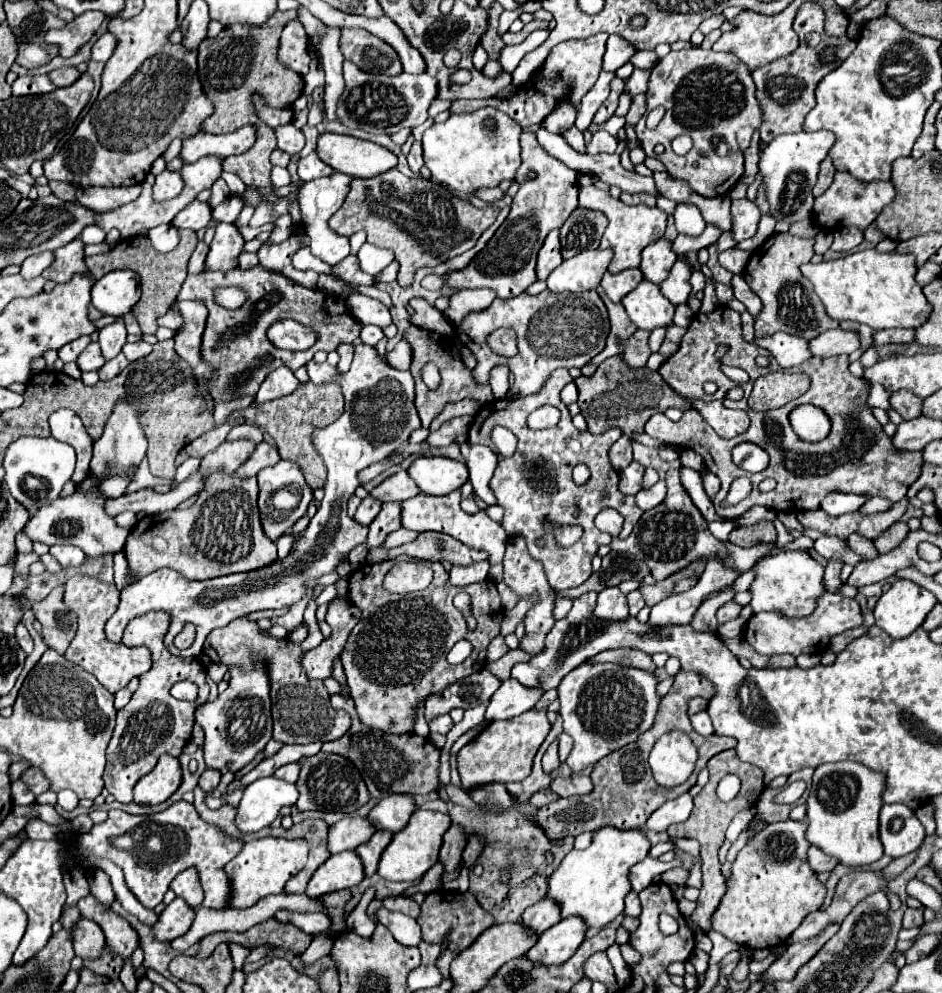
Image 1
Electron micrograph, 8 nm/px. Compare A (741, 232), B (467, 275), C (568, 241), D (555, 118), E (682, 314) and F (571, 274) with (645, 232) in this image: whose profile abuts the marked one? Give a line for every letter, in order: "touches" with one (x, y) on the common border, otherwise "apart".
A: apart
B: touches (577, 196)
C: touches (603, 215)
D: apart
E: apart
F: touches (611, 258)

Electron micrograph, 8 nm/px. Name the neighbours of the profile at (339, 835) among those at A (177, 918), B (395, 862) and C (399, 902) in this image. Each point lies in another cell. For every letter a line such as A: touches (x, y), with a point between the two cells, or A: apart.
A: apart
B: apart
C: apart

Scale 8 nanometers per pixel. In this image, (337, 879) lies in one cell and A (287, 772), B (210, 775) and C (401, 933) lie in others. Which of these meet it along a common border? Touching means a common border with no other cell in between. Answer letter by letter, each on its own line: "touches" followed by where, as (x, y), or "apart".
A: apart
B: apart
C: apart

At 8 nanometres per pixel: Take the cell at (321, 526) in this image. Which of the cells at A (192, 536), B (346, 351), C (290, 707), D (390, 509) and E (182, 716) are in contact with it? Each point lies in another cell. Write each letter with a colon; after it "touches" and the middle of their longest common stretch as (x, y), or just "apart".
A: touches (202, 579)
B: touches (350, 363)
C: touches (219, 627)
D: touches (368, 533)
E: touches (164, 635)

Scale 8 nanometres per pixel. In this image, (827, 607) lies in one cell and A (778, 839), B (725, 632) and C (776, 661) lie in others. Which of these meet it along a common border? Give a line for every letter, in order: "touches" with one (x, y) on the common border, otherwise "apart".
A: apart
B: touches (743, 628)
C: touches (784, 653)

